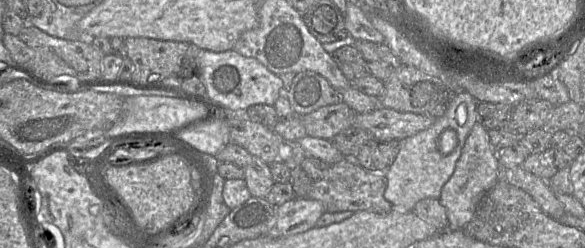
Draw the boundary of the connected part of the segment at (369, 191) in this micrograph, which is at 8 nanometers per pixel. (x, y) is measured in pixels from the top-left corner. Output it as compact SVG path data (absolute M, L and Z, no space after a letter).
M350 158L330 165L327 174L320 180L314 181L307 197L320 201L325 212L337 213L351 211L368 211L379 215L386 215L393 210L393 206L384 197L387 187L385 173L369 171L361 167L357 162Z

